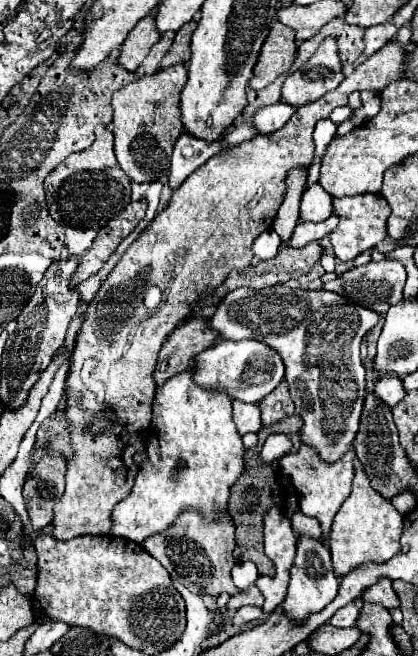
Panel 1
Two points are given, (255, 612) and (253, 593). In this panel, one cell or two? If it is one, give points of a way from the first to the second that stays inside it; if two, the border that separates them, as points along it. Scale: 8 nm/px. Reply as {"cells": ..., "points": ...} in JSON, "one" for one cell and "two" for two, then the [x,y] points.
{"cells":"two","points":[[231,614],[244,606],[255,606],[262,608]]}

